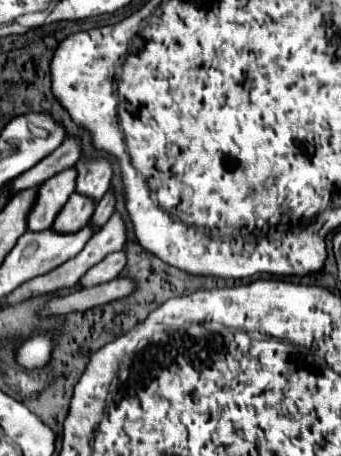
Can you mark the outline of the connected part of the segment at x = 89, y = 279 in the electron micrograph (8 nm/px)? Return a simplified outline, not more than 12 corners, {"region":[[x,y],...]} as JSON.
{"region":[[126,250],[112,252],[90,268],[84,288],[110,282],[126,266]]}

